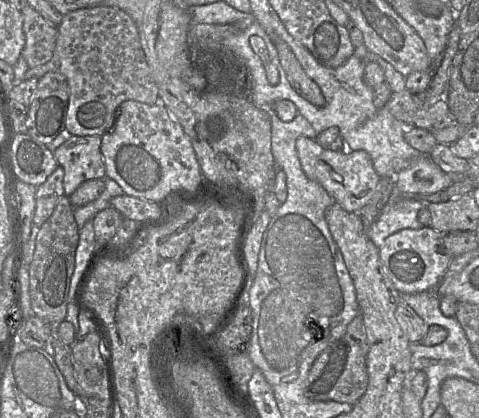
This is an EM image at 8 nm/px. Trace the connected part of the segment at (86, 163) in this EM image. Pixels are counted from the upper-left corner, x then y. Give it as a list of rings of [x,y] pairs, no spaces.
[[[71,136],[54,152],[54,158],[64,170],[64,195],[70,196],[84,181],[102,179],[106,175],[100,151],[100,136]]]

